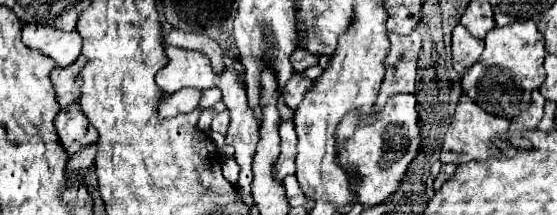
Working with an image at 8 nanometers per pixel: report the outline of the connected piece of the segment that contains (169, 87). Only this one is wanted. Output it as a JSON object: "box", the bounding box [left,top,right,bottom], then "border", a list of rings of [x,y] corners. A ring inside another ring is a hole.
{"box":[156,48,214,94],"border":[[[168,48],[168,64],[156,74],[156,84],[162,92],[174,94],[180,88],[206,90],[214,88],[214,72],[204,54]]]}

